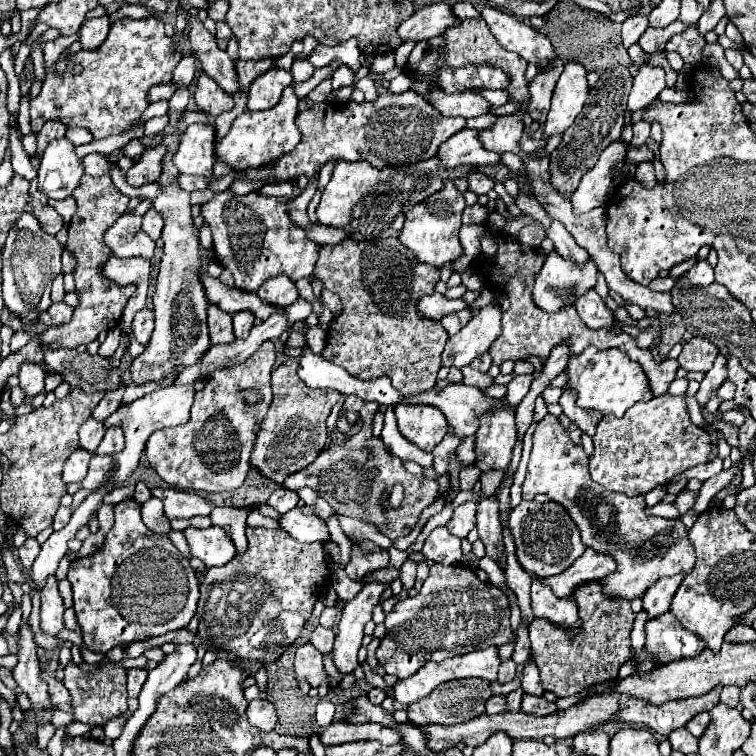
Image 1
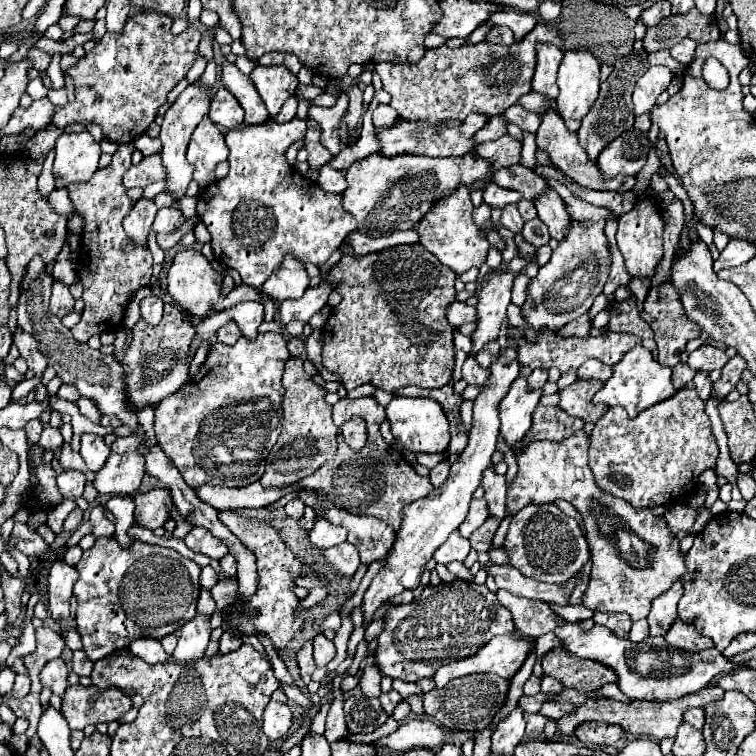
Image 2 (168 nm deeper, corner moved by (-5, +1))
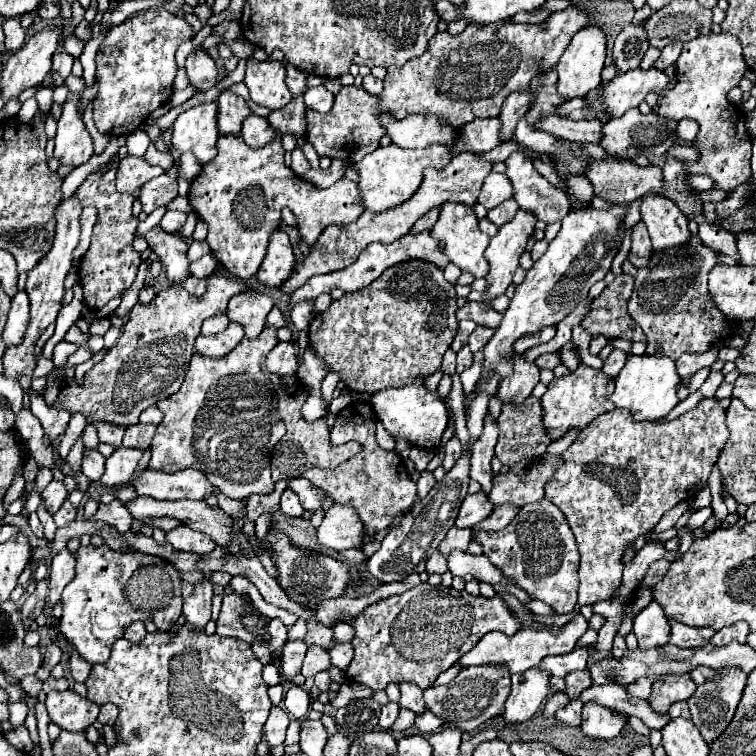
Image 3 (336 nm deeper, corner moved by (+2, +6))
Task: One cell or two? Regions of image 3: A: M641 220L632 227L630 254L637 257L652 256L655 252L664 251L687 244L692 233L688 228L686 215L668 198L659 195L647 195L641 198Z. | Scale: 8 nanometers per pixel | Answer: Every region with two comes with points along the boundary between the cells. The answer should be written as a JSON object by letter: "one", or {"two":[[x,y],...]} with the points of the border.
{"A":{"two":[[641,220],[647,229],[652,248],[655,251]]}}

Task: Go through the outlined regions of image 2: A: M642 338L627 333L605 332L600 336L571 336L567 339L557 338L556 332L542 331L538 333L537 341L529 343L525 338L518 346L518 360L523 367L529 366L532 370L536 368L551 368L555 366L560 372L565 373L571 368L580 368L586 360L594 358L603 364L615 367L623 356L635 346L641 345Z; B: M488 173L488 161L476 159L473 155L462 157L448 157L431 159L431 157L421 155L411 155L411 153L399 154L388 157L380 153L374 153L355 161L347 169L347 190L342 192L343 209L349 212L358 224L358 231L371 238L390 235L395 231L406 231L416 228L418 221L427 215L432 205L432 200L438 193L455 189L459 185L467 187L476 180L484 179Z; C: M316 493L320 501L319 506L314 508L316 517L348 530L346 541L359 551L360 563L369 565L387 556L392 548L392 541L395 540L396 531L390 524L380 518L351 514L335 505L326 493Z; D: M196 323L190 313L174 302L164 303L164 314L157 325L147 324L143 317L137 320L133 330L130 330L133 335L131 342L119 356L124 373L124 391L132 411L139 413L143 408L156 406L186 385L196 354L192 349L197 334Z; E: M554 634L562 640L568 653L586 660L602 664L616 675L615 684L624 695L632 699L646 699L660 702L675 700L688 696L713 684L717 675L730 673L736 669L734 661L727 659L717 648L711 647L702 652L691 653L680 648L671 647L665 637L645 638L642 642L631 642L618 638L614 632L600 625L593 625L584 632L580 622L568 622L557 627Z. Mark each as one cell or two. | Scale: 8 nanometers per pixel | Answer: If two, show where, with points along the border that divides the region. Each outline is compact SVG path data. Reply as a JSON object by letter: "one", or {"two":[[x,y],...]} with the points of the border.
{"A":"one","B":"one","C":"one","D":"one","E":"one"}

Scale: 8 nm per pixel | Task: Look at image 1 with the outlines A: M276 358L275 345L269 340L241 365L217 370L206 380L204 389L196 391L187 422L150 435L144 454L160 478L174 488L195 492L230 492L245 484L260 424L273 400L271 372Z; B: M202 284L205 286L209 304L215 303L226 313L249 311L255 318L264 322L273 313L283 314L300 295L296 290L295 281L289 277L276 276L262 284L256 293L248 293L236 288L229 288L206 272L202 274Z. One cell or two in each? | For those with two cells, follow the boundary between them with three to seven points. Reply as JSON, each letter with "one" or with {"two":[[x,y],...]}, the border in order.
{"A":"one","B":{"two":[[255,294],[267,303],[283,309]]}}

